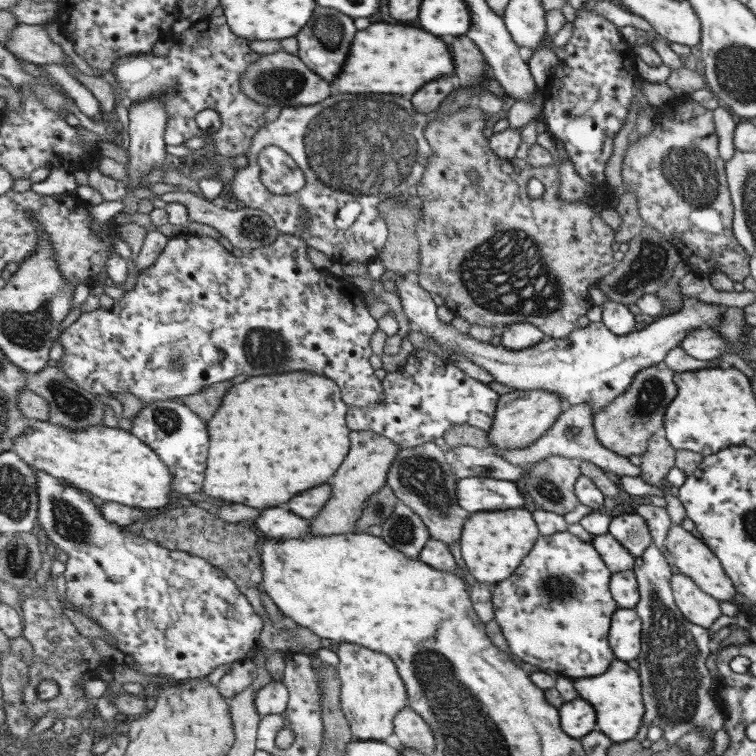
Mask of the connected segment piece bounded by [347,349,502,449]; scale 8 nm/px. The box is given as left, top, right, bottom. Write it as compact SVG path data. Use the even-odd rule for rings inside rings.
M413 350L403 367L386 373L386 400L375 408L349 406L351 430L371 430L386 436L403 449L415 448L444 437L456 424L471 425L489 432L495 422L502 395L475 378L470 378L451 361L428 351Z

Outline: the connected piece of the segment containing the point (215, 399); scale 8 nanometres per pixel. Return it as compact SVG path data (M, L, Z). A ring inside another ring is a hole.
M231 381L211 384L211 386L206 387L201 392L197 392L197 394L181 396L183 400L180 402L191 407L199 418L205 418L205 422L207 422L211 420L211 418L215 416L215 412L221 408L221 402L223 402L223 398L221 397L227 394L227 390L229 390L231 386L233 386Z

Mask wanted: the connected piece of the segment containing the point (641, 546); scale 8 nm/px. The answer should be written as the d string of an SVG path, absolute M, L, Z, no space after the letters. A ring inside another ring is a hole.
M637 512L621 513L614 517L609 533L636 557L643 556L645 551L655 543L648 520Z

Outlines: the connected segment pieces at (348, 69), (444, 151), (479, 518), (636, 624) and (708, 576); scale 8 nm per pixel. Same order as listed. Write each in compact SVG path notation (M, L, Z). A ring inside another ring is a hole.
M373 24L367 30L357 32L349 58L335 80L335 86L343 94L415 94L431 80L437 80L445 74L454 77L455 65L449 50L449 46L439 36L433 36L421 28Z
M477 104L467 106L463 111L457 113L439 114L431 123L426 124L424 135L432 148L427 173L423 174L423 181L417 186L418 198L423 200L422 215L419 219L418 233L421 242L420 270L416 281L426 288L430 293L437 294L444 299L445 306L455 315L463 317L471 324L481 326L504 326L515 323L531 323L538 326L548 338L563 339L569 336L577 327L577 320L585 316L593 308L593 300L589 296L589 288L597 286L601 278L611 274L618 265L613 258L615 248L615 230L601 218L601 214L593 210L593 206L585 202L567 202L560 198L561 173L553 165L551 167L536 168L528 165L519 170L509 162L497 156L489 148L488 131L485 130L487 117ZM467 172L476 172L476 182L471 182ZM434 240L436 246L431 246Z
M523 507L477 512L471 516L471 520L467 519L463 530L463 558L467 568L479 582L496 585L508 581L514 575L523 558L531 552L542 535L533 516L532 507Z
M619 608L615 612L610 631L610 644L616 659L638 660L643 651L643 622L635 609Z
M672 523L663 548L670 556L671 562L678 567L679 572L691 577L691 581L693 581L703 593L713 597L714 600L719 600L719 602L731 602L731 596L735 594L735 590L733 590L733 586L731 586L732 581L725 576L725 570L721 570L721 566L719 566L719 562L717 562L718 557L713 556L713 554L709 552L709 546L705 546L703 542L699 542L697 538L693 538L693 536L689 534L689 531L685 532L683 528L679 528L679 524Z

